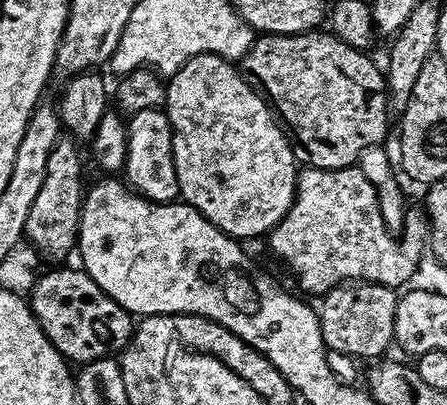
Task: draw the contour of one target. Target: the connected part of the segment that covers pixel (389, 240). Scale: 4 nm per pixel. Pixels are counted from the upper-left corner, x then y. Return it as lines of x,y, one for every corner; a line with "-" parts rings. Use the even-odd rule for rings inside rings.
357,165
342,167
339,170
299,169
298,182
294,185
294,202
288,208
286,215
276,223
268,235
271,252
294,273
294,278
298,281
299,288
303,290
303,292
301,291
303,295
315,294
315,296
321,296
326,294
334,286
340,286
343,282
352,282
355,280
360,282
375,282
381,286
389,286
391,288
399,288
398,286
402,285
402,287
405,287
407,285
405,282
418,270
418,261
422,258
422,250
424,254
428,246
428,222
424,217
423,211
421,209
414,210
414,208
407,209
406,221
400,231
402,243
398,243
397,240
394,239
397,237
392,236
392,232
384,224
384,216
380,216
380,204
378,203
373,181
371,181
369,177
366,179
365,172
358,169
359,167

